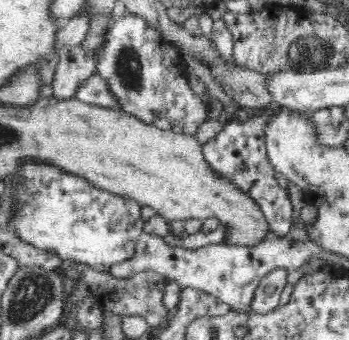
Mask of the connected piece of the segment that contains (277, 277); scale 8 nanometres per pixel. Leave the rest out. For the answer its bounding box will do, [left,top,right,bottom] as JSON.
[253,267,289,315]

